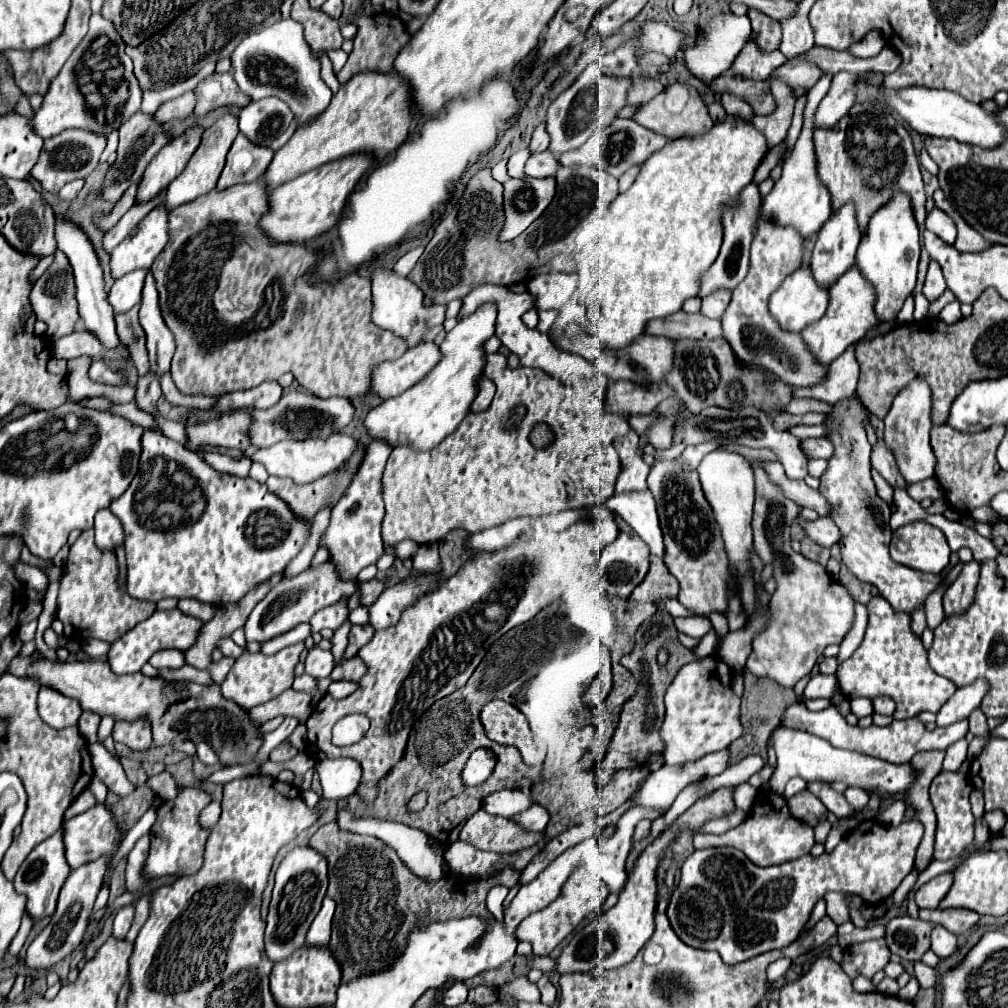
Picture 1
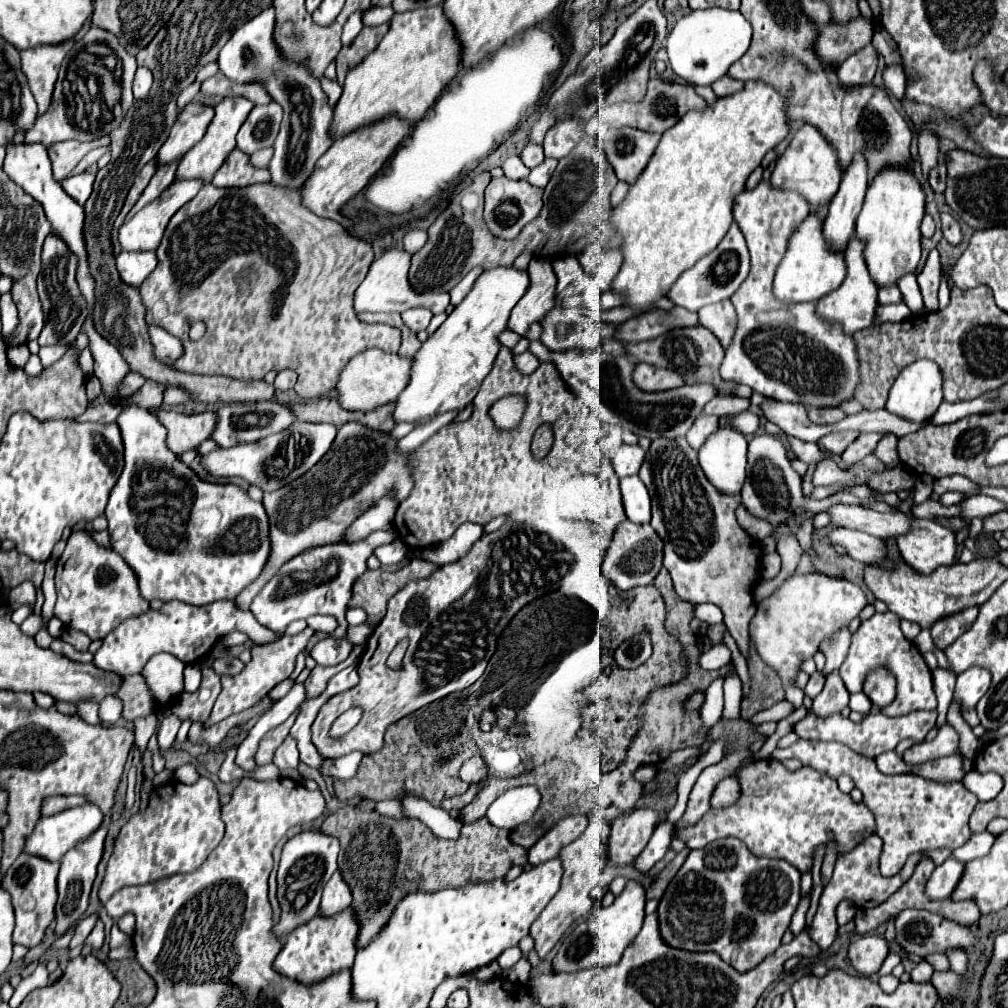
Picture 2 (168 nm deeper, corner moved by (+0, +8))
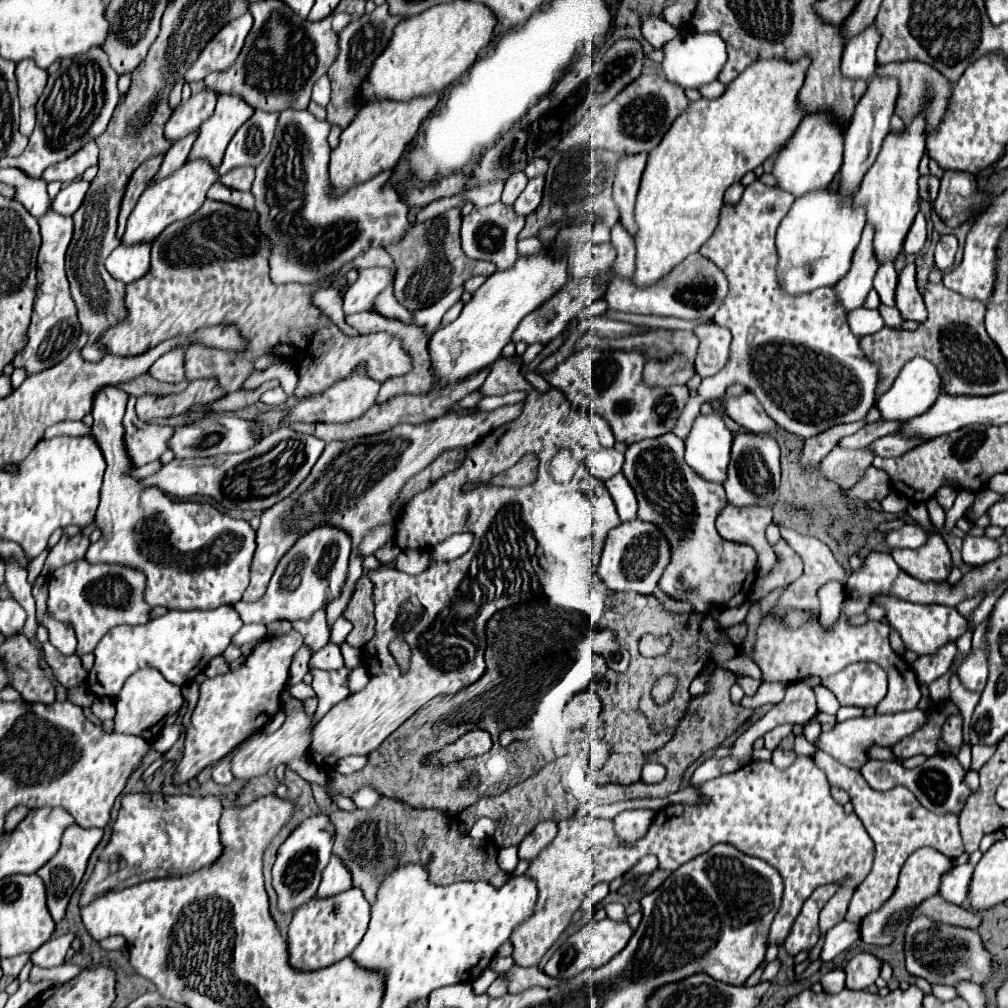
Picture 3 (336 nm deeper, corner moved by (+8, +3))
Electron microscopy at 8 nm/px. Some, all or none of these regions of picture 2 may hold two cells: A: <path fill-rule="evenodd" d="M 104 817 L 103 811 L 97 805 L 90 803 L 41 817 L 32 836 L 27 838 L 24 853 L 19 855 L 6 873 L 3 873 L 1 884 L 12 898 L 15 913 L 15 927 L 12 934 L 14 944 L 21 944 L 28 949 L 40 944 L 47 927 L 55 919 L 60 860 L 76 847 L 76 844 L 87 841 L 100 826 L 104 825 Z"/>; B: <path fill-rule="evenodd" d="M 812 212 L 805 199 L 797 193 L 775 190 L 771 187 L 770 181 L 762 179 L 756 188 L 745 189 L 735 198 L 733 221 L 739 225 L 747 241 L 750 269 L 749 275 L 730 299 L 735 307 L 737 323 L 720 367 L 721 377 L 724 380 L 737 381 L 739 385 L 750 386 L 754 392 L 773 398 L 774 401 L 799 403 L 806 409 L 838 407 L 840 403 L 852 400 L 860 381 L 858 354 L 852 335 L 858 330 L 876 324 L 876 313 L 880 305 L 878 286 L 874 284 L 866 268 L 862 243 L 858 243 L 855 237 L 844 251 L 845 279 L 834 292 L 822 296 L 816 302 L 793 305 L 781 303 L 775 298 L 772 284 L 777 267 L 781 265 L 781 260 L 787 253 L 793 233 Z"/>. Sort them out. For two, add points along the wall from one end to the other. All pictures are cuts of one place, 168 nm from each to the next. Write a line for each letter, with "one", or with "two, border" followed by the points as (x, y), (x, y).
A: two, border (24, 853), (28, 852), (40, 855), (46, 859), (59, 861)
B: two, border (816, 302), (815, 312), (820, 319), (830, 323), (836, 322), (845, 333), (851, 336)

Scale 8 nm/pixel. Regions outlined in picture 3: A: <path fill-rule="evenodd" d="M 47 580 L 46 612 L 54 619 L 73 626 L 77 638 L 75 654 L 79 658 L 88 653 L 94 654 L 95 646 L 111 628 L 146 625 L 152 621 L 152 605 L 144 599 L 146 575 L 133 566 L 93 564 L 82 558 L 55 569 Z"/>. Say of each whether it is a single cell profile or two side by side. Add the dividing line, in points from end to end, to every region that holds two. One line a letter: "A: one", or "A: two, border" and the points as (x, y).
A: one

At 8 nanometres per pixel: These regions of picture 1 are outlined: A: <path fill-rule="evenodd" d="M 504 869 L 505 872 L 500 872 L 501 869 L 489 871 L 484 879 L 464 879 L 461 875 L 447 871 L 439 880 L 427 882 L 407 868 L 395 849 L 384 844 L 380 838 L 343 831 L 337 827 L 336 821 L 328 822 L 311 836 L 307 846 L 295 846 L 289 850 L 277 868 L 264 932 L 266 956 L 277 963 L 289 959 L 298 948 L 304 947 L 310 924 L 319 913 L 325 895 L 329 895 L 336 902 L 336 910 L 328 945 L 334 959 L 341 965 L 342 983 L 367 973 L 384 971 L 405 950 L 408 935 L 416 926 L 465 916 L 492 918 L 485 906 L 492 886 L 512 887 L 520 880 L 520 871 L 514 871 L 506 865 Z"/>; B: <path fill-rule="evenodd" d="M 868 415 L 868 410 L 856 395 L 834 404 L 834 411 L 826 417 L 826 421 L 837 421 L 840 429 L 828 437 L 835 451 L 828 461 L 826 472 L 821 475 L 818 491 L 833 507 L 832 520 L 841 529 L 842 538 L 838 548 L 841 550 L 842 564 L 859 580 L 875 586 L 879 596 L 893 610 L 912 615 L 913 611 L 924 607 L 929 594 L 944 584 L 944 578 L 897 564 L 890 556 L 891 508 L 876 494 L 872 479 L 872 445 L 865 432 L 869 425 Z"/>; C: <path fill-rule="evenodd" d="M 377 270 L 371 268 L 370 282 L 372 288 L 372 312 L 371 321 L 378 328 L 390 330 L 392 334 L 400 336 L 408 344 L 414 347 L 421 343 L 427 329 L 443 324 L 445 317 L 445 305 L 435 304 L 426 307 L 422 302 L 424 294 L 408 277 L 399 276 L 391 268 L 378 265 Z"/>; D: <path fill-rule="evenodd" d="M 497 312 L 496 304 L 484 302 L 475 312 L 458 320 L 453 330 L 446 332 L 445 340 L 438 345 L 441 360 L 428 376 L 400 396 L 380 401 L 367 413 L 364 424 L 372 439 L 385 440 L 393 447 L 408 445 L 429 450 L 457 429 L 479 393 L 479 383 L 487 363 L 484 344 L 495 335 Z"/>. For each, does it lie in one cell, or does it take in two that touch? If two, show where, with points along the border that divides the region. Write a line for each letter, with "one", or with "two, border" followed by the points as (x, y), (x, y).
A: two, border (307, 845), (314, 847), (326, 860), (326, 894)
B: one
C: one
D: one

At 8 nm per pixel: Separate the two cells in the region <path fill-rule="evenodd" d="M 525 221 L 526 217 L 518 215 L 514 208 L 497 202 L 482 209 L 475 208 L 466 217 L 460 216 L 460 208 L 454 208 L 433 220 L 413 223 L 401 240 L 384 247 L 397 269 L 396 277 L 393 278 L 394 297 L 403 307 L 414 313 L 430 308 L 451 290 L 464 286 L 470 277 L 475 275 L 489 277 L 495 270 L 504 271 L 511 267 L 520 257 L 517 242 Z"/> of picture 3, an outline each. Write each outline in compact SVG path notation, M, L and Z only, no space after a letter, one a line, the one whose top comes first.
M500 202L482 209L475 208L466 217L462 217L460 227L462 252L469 260L491 262L495 264L496 271L504 271L520 257L517 242L525 221L526 217L518 215L514 208Z
M460 208L450 209L433 220L413 223L401 240L384 247L397 269L396 277L393 278L394 297L408 311L414 313L430 308L451 290L464 286L470 277L489 277L496 270L495 264L469 260L462 252L461 225Z

